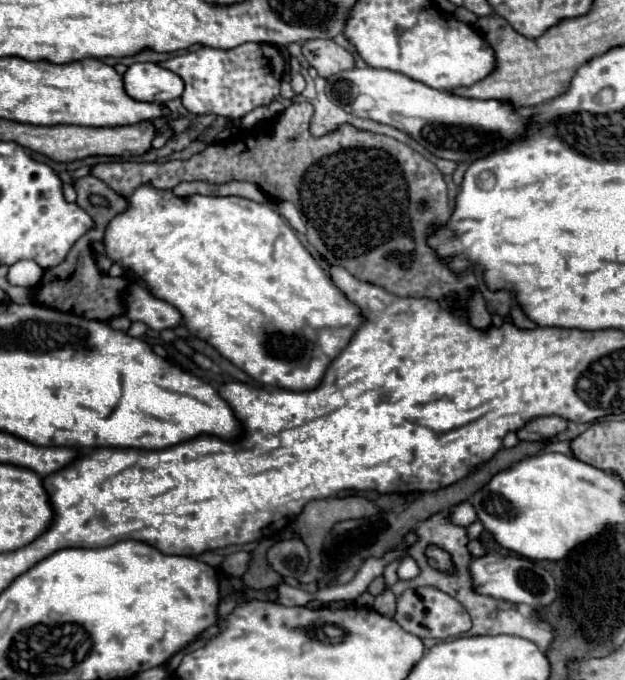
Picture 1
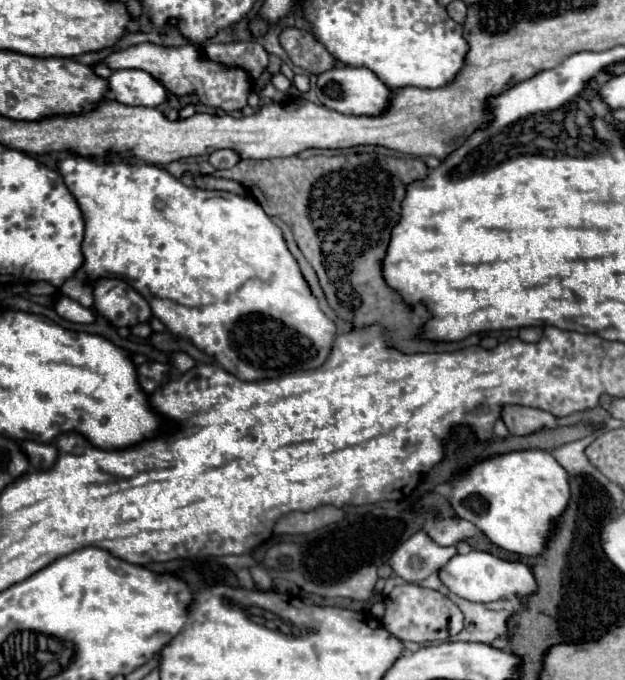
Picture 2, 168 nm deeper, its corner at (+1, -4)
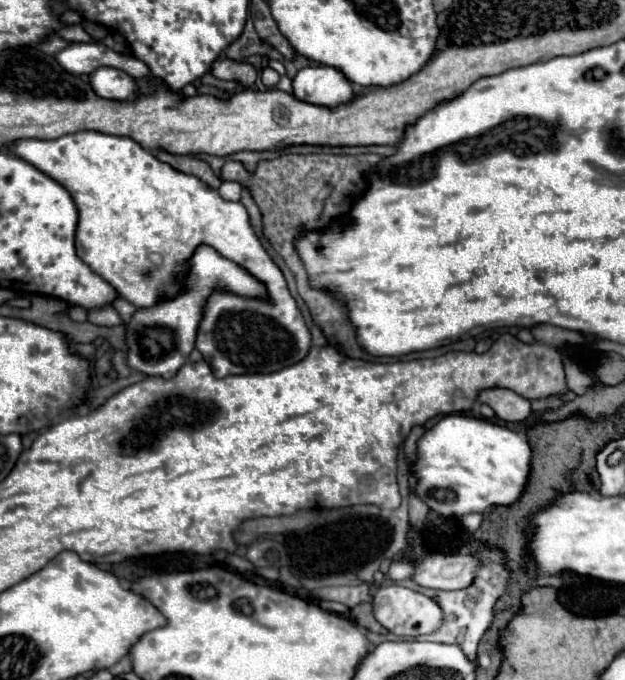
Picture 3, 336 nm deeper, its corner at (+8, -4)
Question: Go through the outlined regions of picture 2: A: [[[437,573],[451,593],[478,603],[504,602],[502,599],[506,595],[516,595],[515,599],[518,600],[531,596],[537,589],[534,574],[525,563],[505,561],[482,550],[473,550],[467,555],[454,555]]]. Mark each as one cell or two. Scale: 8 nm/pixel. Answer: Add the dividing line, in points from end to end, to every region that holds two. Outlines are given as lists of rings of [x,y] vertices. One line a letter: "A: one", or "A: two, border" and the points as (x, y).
A: one

